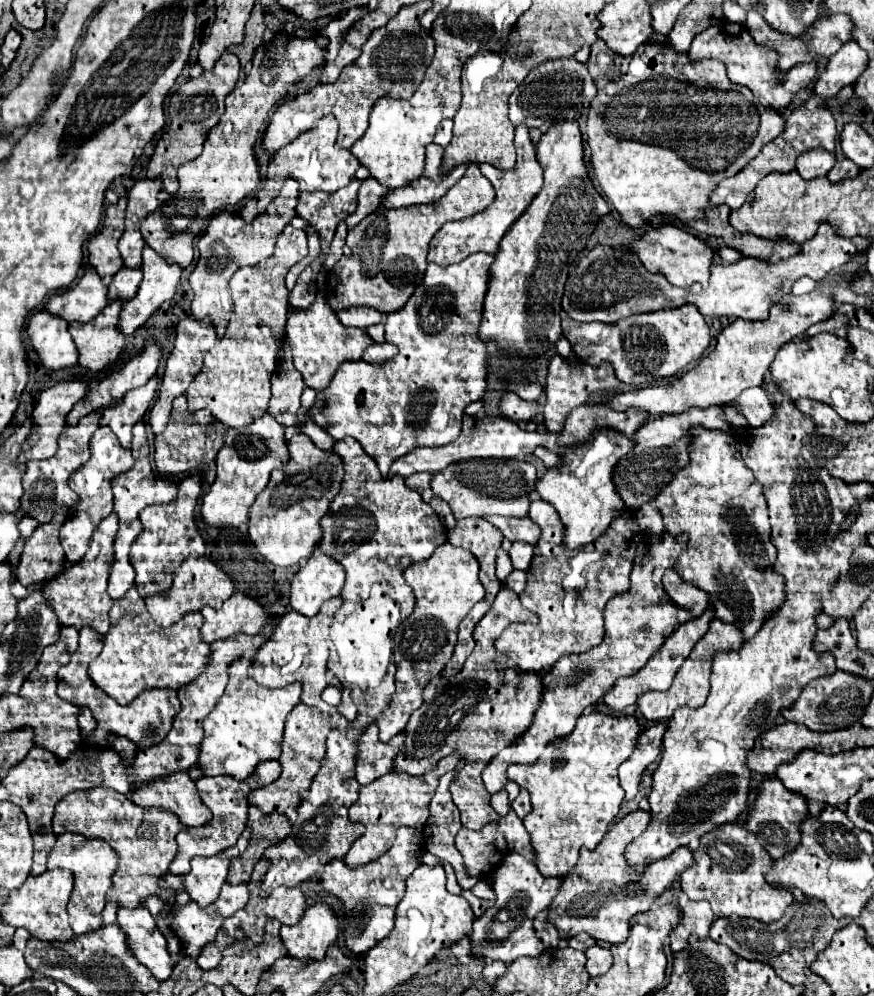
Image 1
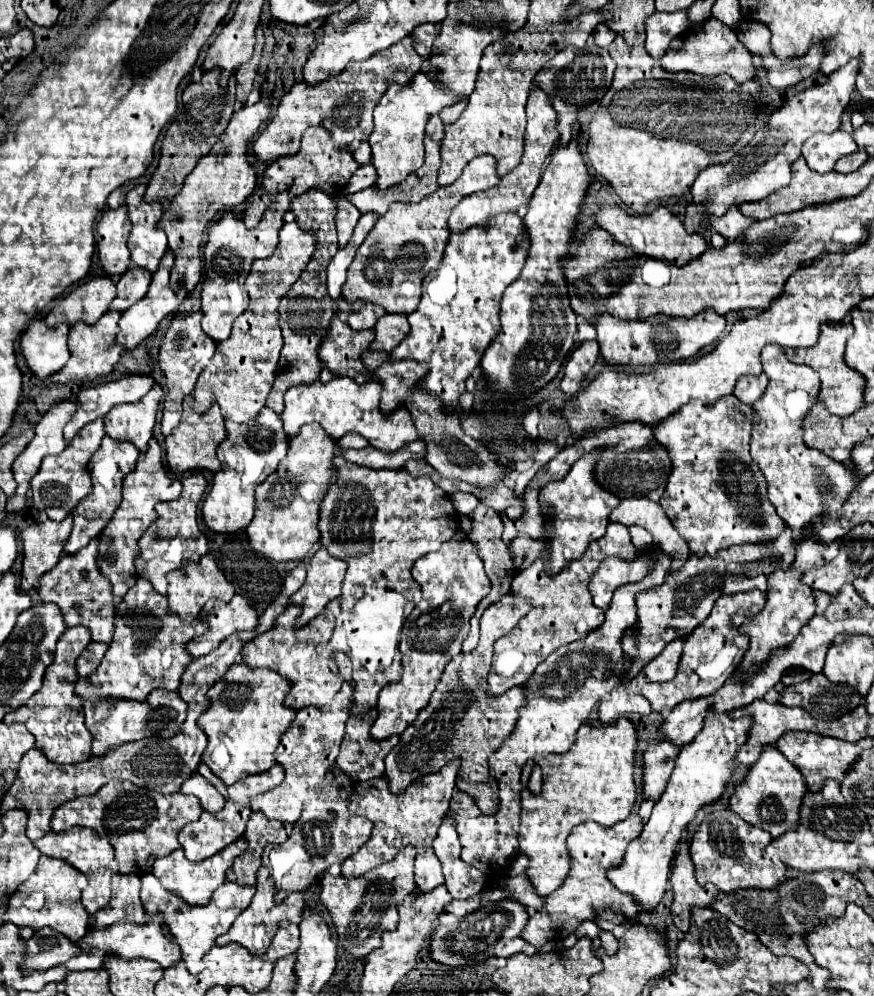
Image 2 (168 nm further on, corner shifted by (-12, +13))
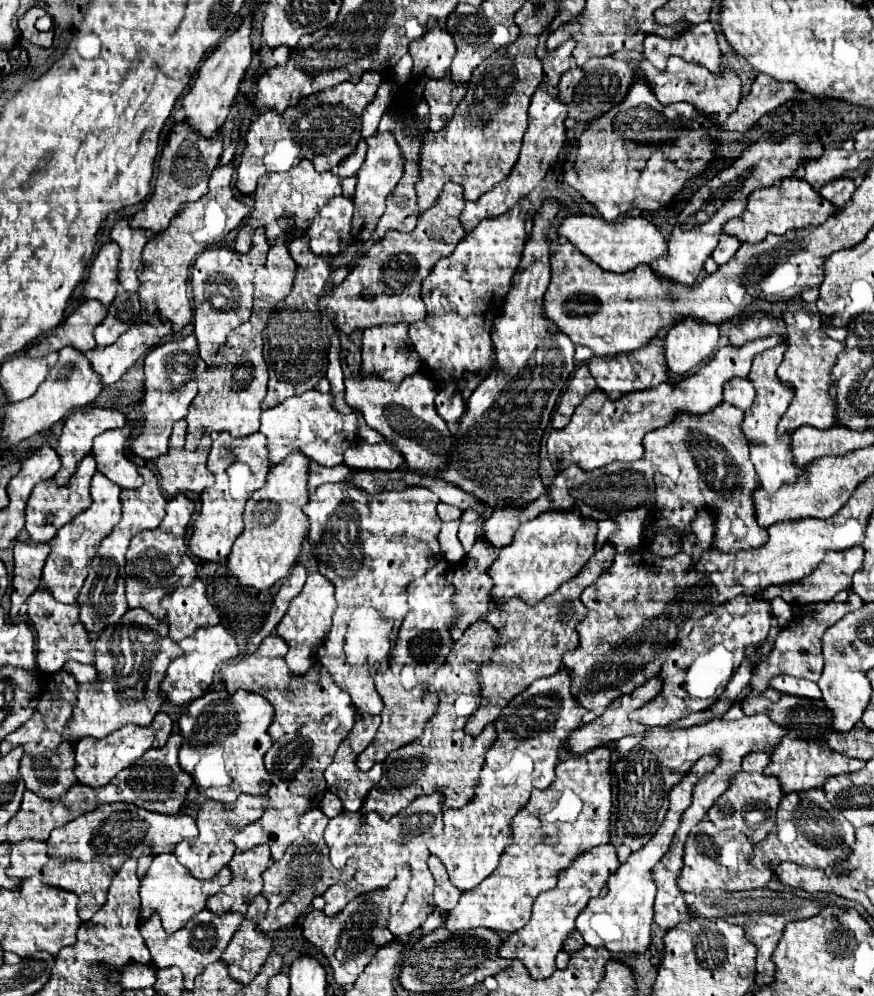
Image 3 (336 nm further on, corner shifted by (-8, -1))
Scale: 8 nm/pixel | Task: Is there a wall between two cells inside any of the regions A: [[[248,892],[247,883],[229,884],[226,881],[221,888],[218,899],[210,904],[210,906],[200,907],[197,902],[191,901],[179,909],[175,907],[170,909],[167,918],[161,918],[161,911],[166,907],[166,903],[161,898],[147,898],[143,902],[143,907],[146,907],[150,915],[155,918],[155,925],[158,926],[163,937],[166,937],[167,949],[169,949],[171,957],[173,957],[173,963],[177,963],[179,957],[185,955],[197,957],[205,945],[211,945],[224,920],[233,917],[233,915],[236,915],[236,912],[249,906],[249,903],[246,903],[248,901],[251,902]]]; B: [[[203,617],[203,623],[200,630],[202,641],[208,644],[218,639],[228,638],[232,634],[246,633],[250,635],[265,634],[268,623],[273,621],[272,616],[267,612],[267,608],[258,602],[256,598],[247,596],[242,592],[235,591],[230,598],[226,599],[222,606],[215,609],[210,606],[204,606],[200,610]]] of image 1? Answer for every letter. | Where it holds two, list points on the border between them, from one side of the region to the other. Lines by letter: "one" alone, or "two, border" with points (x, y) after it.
A: one
B: one

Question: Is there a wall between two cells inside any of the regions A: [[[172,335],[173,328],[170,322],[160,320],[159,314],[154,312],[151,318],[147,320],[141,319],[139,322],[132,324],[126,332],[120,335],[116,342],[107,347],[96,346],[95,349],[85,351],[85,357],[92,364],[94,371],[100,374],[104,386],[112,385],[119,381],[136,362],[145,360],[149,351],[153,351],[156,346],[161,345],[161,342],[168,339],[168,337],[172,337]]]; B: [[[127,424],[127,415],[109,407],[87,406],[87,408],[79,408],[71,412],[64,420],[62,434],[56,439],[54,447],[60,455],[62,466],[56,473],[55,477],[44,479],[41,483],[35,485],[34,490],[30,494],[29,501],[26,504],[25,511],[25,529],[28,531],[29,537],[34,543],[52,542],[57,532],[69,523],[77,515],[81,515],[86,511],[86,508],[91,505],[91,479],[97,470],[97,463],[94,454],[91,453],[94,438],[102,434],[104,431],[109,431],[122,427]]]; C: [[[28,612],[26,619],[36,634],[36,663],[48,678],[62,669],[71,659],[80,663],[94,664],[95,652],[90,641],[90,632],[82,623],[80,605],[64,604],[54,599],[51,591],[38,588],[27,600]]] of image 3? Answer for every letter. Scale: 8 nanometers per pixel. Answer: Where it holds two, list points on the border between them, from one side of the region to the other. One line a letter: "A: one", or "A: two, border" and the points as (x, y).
A: one
B: two, border (90, 452), (86, 453), (76, 464), (75, 470), (65, 485), (59, 484), (55, 477)
C: one

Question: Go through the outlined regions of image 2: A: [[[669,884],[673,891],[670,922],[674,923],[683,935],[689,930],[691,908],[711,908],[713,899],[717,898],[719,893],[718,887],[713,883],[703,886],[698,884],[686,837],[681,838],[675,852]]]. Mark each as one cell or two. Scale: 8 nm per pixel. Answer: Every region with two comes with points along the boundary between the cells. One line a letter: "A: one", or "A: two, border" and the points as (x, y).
A: one

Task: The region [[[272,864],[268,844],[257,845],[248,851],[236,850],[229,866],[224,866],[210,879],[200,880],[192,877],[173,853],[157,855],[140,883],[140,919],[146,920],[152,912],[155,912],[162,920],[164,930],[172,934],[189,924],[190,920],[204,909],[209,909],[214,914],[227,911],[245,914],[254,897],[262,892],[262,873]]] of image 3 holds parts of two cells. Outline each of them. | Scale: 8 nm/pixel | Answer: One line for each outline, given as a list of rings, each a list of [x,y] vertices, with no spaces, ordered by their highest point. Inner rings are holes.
[[[268,844],[257,845],[248,851],[236,850],[229,866],[232,880],[219,893],[208,898],[205,909],[214,914],[222,912],[247,913],[254,897],[262,892],[262,873],[273,864]]]
[[[173,853],[160,854],[153,858],[146,876],[140,883],[141,921],[148,919],[155,912],[162,920],[162,927],[167,933],[172,934],[189,924],[190,920],[207,905],[208,898],[225,887],[232,880],[230,866],[224,866],[218,874],[210,879],[195,879],[186,867],[176,859]]]

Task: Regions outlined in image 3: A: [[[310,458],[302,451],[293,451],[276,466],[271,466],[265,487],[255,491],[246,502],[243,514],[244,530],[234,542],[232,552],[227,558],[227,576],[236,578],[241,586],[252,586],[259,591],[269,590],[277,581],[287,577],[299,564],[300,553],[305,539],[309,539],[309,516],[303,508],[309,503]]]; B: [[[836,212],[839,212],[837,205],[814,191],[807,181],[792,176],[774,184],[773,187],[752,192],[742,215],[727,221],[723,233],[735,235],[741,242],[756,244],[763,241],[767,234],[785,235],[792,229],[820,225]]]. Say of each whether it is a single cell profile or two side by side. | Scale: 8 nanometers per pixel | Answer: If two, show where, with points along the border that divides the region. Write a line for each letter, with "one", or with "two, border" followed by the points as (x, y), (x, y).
A: one
B: one

